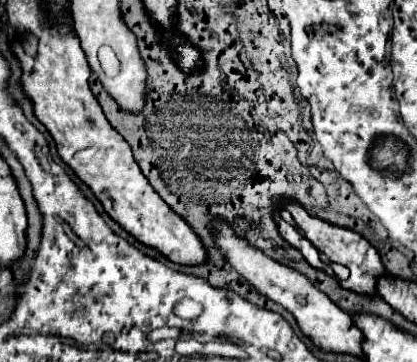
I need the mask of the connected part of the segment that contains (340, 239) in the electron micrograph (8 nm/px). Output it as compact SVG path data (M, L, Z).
M285 201L285 207L289 209L289 213L293 215L293 225L285 223L283 219L275 217L275 223L279 225L279 233L281 237L295 249L299 249L303 253L303 257L307 259L309 265L313 265L315 269L321 269L329 275L333 275L333 269L327 265L327 261L335 261L335 263L341 263L345 267L349 267L351 275L347 281L341 281L341 285L345 289L351 289L351 291L357 291L357 293L369 293L373 295L375 293L375 281L379 275L385 273L383 269L383 263L381 263L381 257L377 255L377 249L367 241L363 239L359 233L351 231L351 229L345 229L345 227L337 227L329 221L323 221L323 219L315 219L311 217L303 205L299 205L299 201Z

